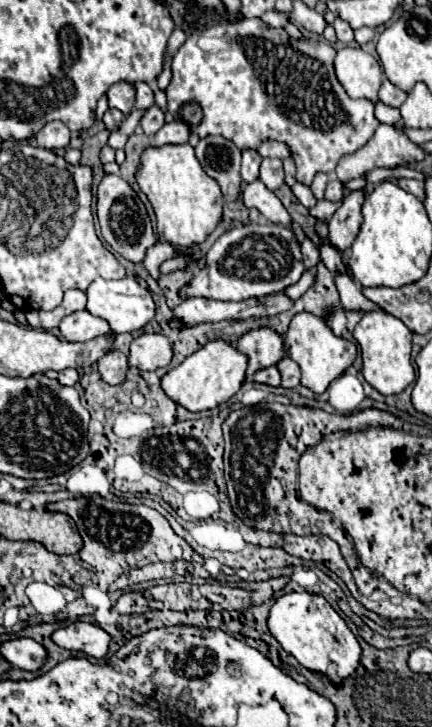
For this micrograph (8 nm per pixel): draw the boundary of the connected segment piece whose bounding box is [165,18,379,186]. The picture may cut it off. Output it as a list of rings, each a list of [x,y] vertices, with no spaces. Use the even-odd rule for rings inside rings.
[[[245,18],[245,20],[239,20],[237,24],[227,24],[227,22],[223,22],[221,26],[211,26],[211,28],[207,28],[207,30],[201,32],[201,34],[189,36],[189,38],[185,40],[185,44],[183,44],[183,46],[177,50],[177,54],[173,56],[173,64],[171,64],[173,80],[171,80],[169,88],[165,90],[167,102],[169,102],[169,112],[175,116],[175,120],[181,120],[181,118],[177,116],[179,110],[181,110],[181,106],[183,106],[183,104],[189,104],[189,102],[197,102],[197,104],[201,106],[201,110],[203,110],[203,120],[201,120],[201,124],[191,126],[191,134],[197,134],[199,138],[205,138],[205,136],[209,136],[209,134],[219,134],[219,136],[231,140],[239,150],[249,150],[249,148],[257,150],[263,140],[279,140],[279,142],[285,142],[285,144],[291,148],[291,154],[293,154],[295,164],[297,164],[297,180],[309,186],[311,180],[313,180],[313,176],[315,176],[317,172],[325,172],[325,174],[327,174],[327,172],[333,172],[335,166],[337,166],[337,162],[339,162],[339,158],[355,152],[357,148],[361,148],[361,146],[373,136],[373,132],[375,132],[377,126],[379,126],[379,120],[377,120],[375,114],[373,114],[373,102],[369,102],[369,100],[353,100],[353,98],[349,98],[349,96],[345,94],[343,86],[339,84],[339,80],[337,80],[337,76],[335,76],[333,58],[335,58],[335,48],[333,48],[331,44],[325,44],[325,42],[319,42],[319,40],[309,40],[309,42],[307,42],[307,40],[293,40],[293,38],[287,36],[287,32],[285,32],[283,28],[269,28],[261,18]],[[199,36],[229,38],[229,40],[231,40],[231,46],[225,48],[225,50],[219,50],[219,52],[205,52],[205,50],[197,44]]]

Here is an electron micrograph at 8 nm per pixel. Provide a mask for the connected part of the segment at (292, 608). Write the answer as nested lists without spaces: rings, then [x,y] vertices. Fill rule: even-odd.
[[[307,592],[283,594],[273,604],[267,624],[285,652],[295,656],[297,662],[303,664],[307,670],[327,674],[327,678],[335,684],[343,682],[359,666],[361,646],[357,638],[323,596],[313,596]]]

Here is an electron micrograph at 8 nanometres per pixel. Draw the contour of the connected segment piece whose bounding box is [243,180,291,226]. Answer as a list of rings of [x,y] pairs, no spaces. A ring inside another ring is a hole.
[[[255,180],[243,188],[243,202],[247,208],[257,208],[263,214],[263,218],[273,224],[291,224],[291,216],[281,204],[281,200],[261,180]]]

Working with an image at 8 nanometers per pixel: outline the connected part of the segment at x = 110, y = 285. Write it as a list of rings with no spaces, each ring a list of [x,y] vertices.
[[[129,276],[121,280],[95,278],[91,286],[85,290],[85,294],[87,294],[87,310],[93,316],[107,320],[111,330],[117,334],[141,330],[155,316],[155,304],[153,304],[151,292],[145,286],[141,286],[135,278],[129,278]]]

